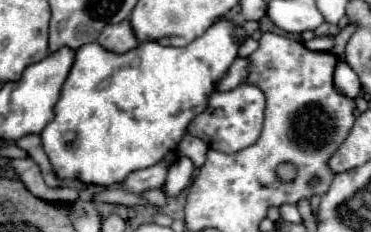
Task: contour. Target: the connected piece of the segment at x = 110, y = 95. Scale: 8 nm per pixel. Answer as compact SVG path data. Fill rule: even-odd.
M223 16L215 20L203 36L183 48L161 46L159 42L149 40L127 54L115 54L97 42L83 44L77 50L71 72L61 88L63 96L59 96L55 104L55 118L41 132L45 154L49 156L57 178L111 186L123 182L129 172L153 166L167 152L175 150L187 134L191 118L207 108L207 98L217 90L217 82L229 72L237 58L241 42L235 32L239 26L241 22Z

